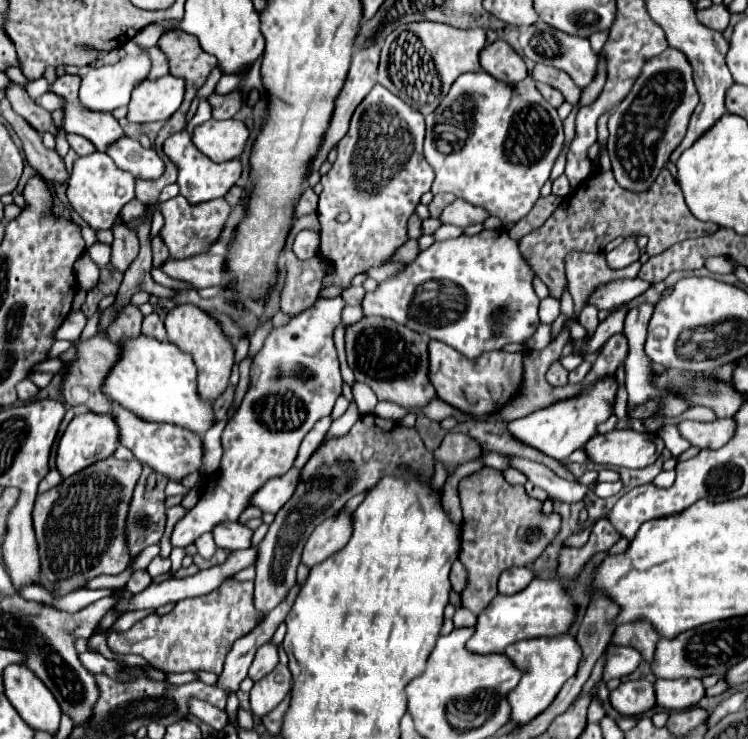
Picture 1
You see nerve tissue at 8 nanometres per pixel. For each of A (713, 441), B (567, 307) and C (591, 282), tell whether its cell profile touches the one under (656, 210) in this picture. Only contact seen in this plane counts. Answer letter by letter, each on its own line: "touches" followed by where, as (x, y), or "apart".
A: apart
B: touches (563, 293)
C: touches (572, 252)

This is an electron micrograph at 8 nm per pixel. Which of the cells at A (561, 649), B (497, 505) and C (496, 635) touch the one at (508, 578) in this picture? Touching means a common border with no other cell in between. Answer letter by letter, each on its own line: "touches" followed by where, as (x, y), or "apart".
A: apart
B: touches (504, 570)
C: touches (515, 592)

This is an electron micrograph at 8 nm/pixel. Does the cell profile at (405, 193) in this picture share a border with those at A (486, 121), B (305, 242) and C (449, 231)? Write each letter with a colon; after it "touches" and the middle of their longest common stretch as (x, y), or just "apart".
A: touches (424, 156)
B: touches (319, 243)
C: apart

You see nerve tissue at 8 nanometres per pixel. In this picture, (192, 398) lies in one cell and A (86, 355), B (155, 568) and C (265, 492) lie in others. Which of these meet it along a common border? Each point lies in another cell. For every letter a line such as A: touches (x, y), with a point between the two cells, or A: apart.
A: touches (107, 377)
B: apart
C: apart

